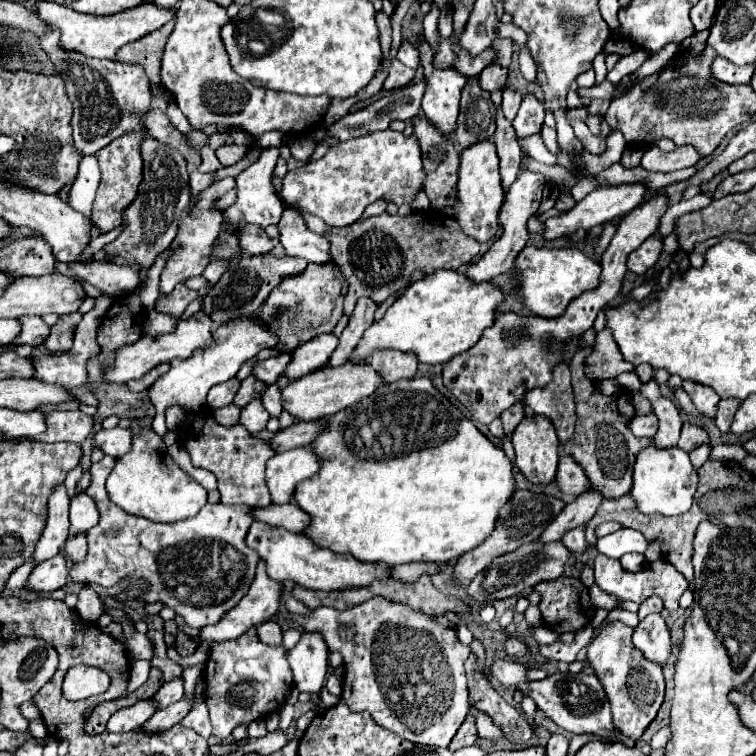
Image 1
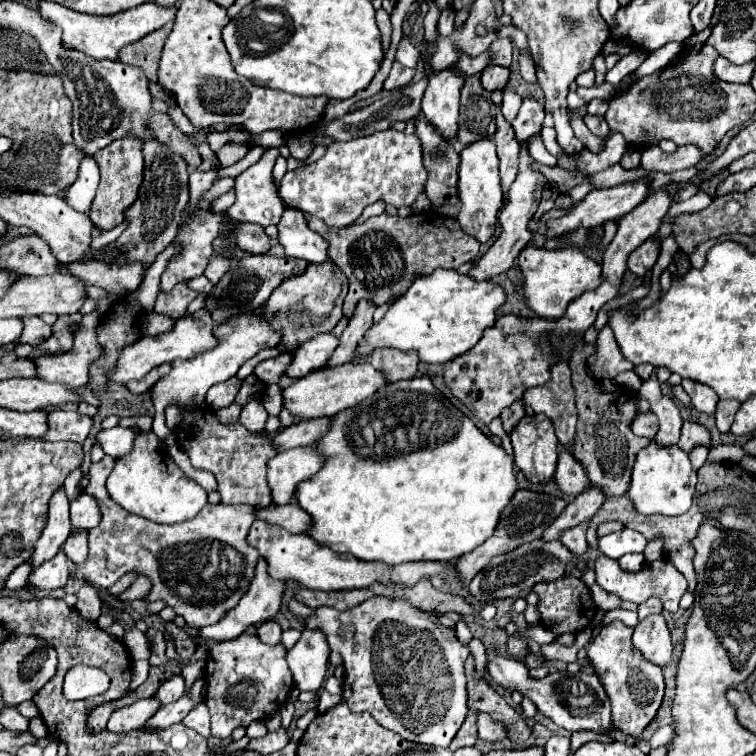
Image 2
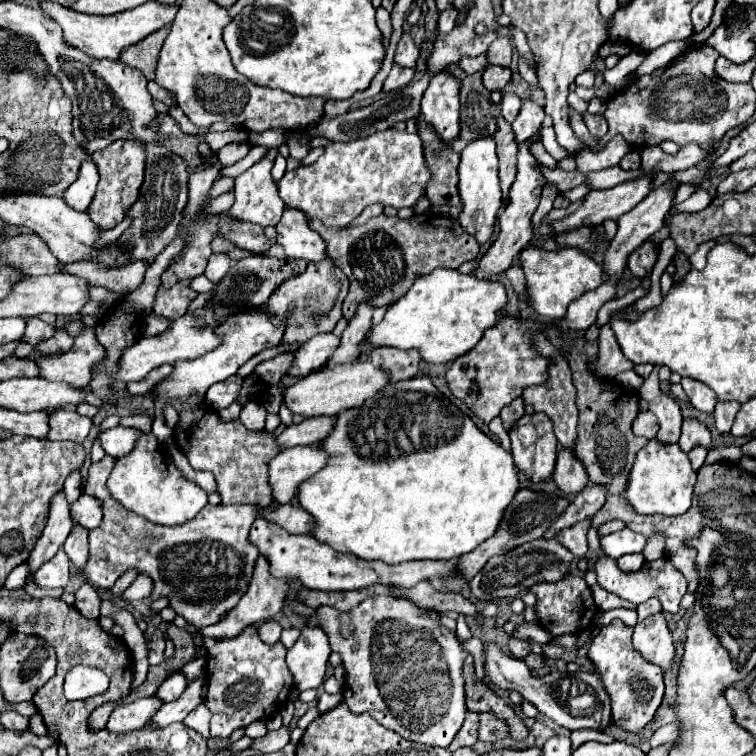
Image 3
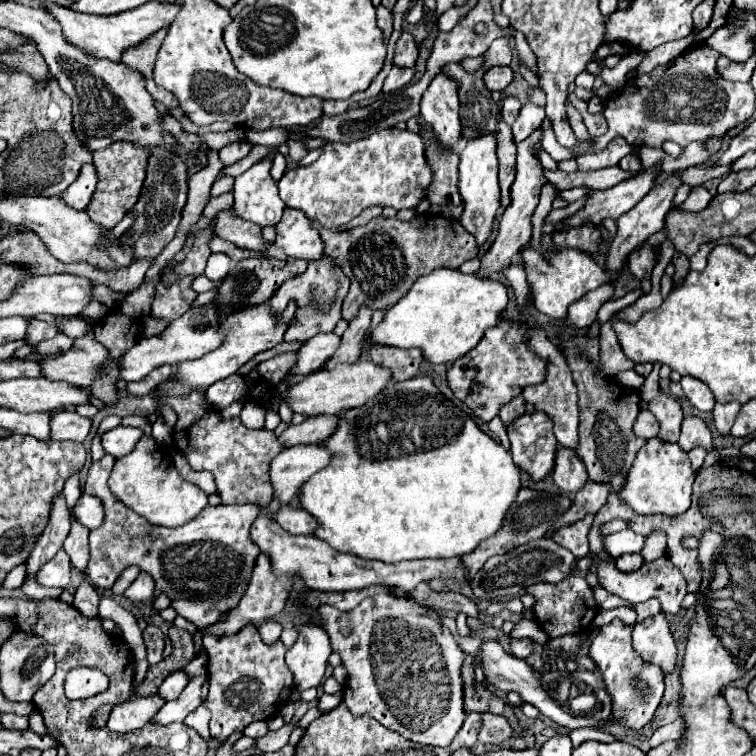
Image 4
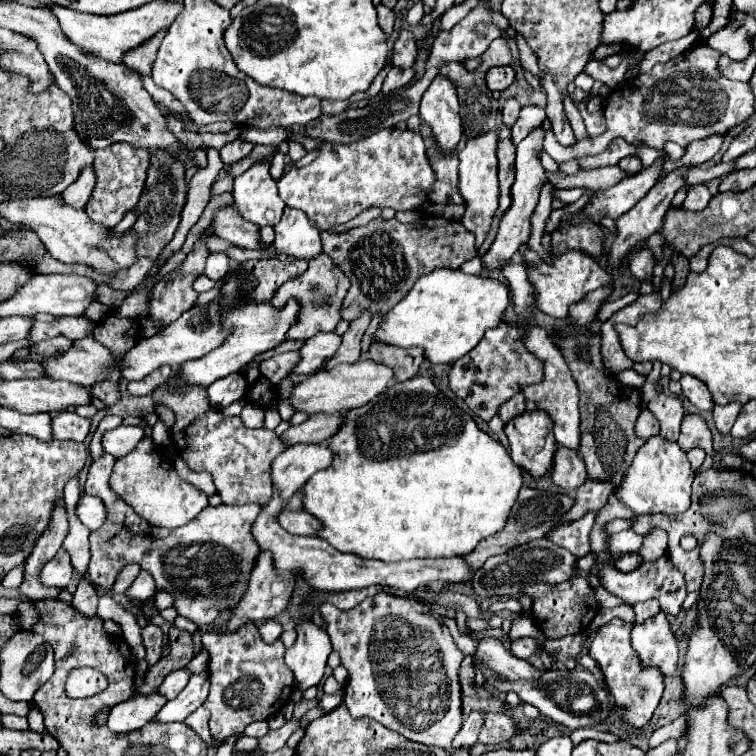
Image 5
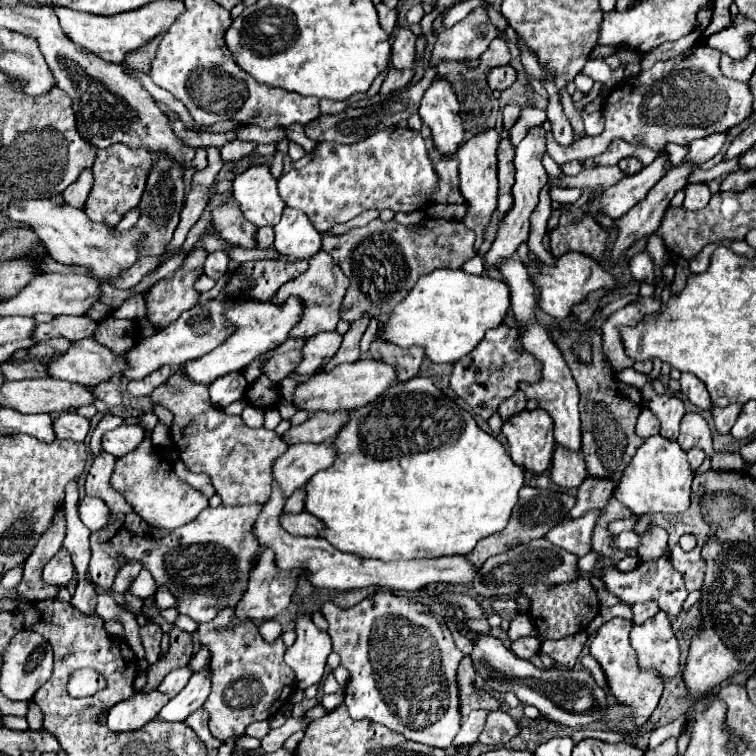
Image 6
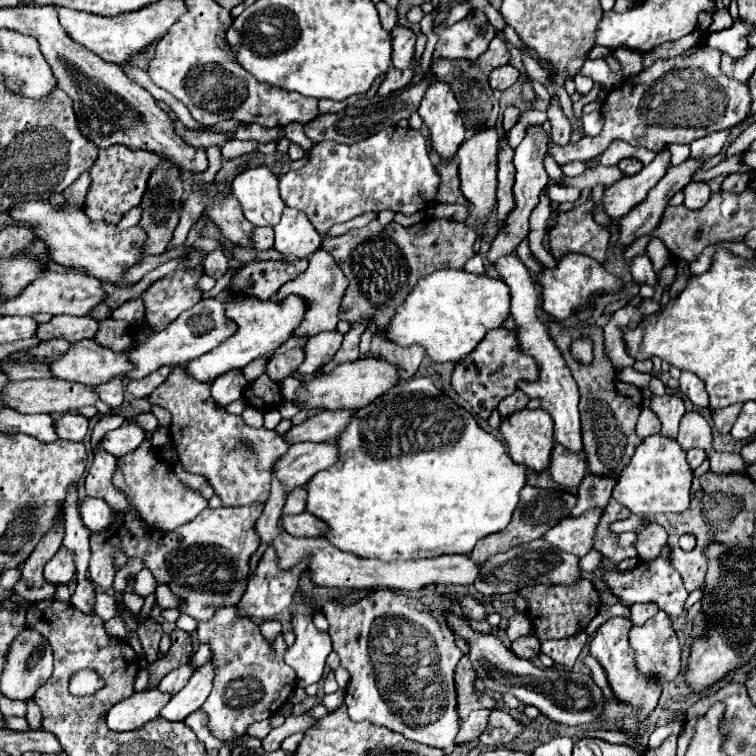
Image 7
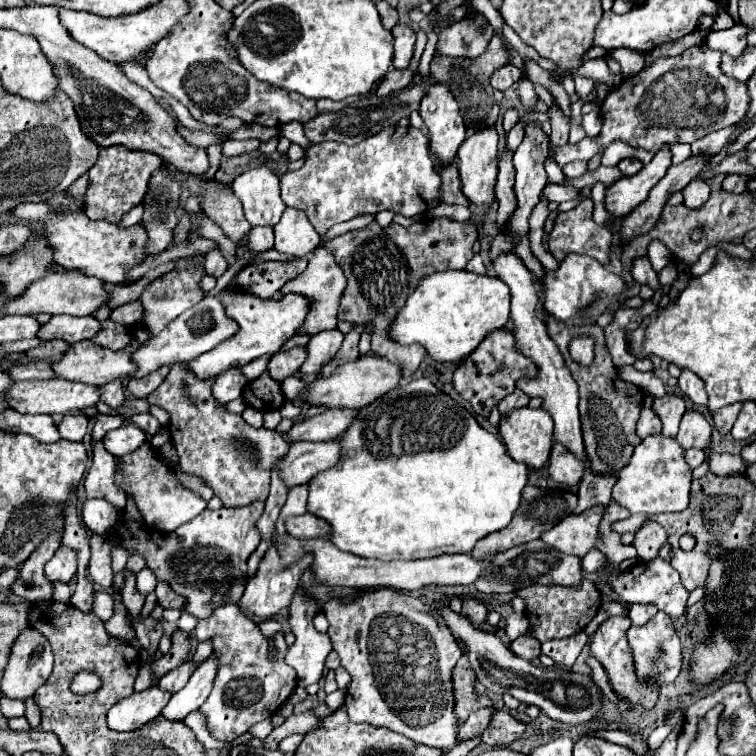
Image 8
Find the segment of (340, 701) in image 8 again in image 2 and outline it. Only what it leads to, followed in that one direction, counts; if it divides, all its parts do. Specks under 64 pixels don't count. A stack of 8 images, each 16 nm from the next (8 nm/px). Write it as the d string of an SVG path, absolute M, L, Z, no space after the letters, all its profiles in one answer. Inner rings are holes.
M323 690L322 694L319 697L318 710L320 713L326 712L330 708L336 706L342 700L341 695L332 695L326 690Z

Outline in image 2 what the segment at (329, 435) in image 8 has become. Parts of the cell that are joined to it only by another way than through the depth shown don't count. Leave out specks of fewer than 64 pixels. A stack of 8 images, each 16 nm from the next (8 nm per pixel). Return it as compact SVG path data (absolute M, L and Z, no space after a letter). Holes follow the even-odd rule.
M314 418L314 420L302 420L298 424L292 424L290 428L284 428L280 434L274 436L274 446L278 452L296 448L296 446L312 446L326 430L330 428L330 420L326 418Z

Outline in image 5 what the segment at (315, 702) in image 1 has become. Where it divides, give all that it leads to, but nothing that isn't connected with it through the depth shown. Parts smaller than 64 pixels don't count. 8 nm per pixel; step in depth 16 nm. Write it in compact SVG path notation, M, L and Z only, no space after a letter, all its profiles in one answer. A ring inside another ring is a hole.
M310 620L298 624L298 640L286 650L286 664L294 672L296 686L306 690L318 686L324 676L326 660L332 652L328 634L314 626Z

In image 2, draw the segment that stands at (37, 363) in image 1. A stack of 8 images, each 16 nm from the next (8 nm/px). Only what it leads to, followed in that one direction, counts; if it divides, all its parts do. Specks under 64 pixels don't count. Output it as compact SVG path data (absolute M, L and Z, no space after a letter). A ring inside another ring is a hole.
M101 299L97 303L97 308L94 312L86 314L80 322L80 332L76 332L74 336L74 346L70 348L70 352L64 354L40 354L38 358L34 358L36 364L36 378L44 378L44 380L58 380L60 384L66 384L68 388L80 388L86 386L88 382L88 364L100 356L102 348L96 342L96 326L99 325L101 315L104 315L110 308L110 303L107 299Z

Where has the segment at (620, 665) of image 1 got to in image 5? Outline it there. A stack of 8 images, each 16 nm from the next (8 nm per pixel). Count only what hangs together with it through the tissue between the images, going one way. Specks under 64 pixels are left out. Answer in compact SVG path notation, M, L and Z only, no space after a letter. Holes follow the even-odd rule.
M614 618L612 622L604 624L590 640L590 656L596 660L604 674L606 688L610 696L614 698L614 708L616 710L626 710L622 712L622 720L632 726L632 728L642 728L646 722L650 722L662 692L664 692L664 676L656 666L644 668L636 650L630 644L630 632L632 624L622 622L620 618Z

